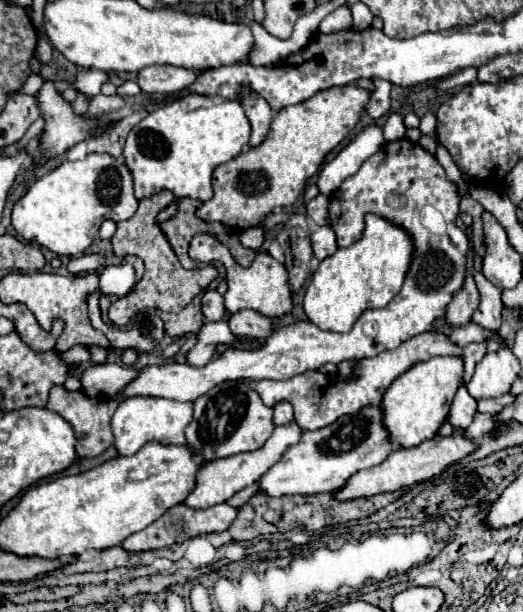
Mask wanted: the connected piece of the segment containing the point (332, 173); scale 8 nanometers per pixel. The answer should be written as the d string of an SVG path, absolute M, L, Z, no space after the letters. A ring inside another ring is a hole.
M369 125L365 127L347 147L339 151L339 155L325 163L325 167L319 173L317 187L323 195L331 195L337 191L337 187L351 175L355 175L365 159L369 159L373 153L381 149L385 143L383 139L383 129L379 125Z

